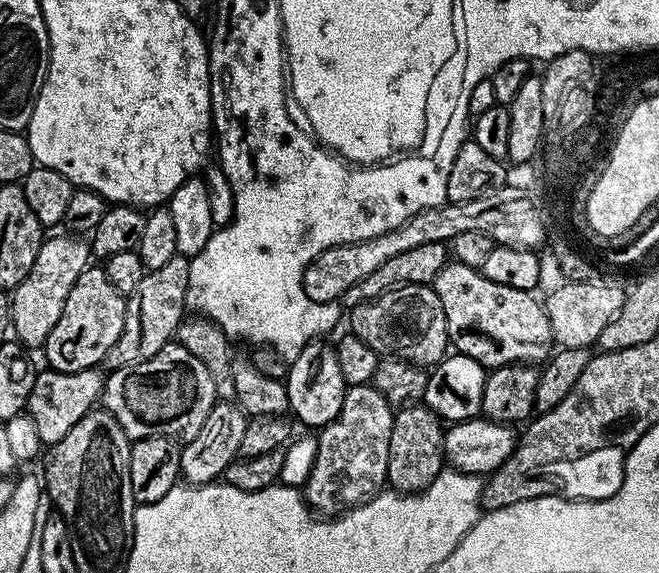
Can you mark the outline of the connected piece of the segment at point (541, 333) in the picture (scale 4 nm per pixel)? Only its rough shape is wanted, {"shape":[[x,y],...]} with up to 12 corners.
{"shape":[[445,264],[448,339],[485,370],[549,359],[532,292]]}

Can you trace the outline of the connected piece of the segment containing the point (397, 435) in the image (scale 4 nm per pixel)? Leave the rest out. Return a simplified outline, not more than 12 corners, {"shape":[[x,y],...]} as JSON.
{"shape":[[420,402],[393,415],[389,489],[411,494],[445,467],[445,425]]}

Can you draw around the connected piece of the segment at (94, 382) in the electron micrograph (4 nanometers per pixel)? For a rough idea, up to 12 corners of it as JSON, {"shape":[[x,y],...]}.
{"shape":[[99,367],[37,375],[26,412],[41,445],[97,407]]}

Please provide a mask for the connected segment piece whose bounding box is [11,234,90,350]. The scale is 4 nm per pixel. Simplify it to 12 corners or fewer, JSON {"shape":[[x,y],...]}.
{"shape":[[72,234],[49,235],[11,293],[12,331],[29,350],[50,338],[90,264]]}

